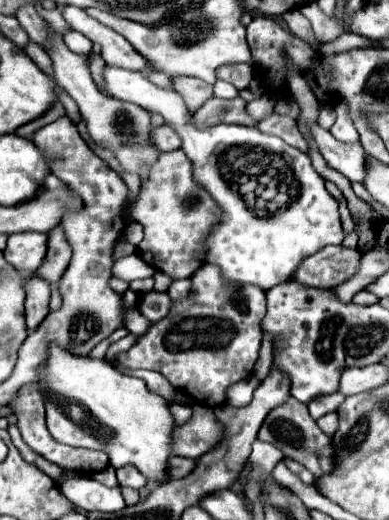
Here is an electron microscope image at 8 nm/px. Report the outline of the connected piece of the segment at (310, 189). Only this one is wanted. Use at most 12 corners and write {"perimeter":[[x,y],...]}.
{"perimeter":[[105,67],[161,113],[221,209],[203,247],[267,291],[343,241],[307,153],[255,127],[199,131],[183,99]]}

